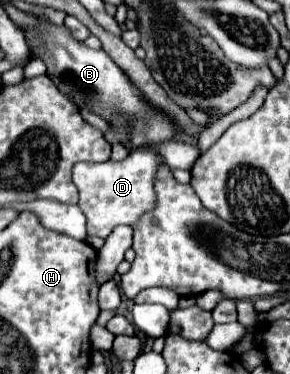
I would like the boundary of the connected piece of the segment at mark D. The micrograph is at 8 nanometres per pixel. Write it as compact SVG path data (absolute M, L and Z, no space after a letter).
M141 148L131 152L121 162L79 162L73 166L73 182L79 188L79 208L87 216L87 234L107 238L115 226L119 224L135 224L137 218L151 208L155 208L155 170L159 166L159 158Z

